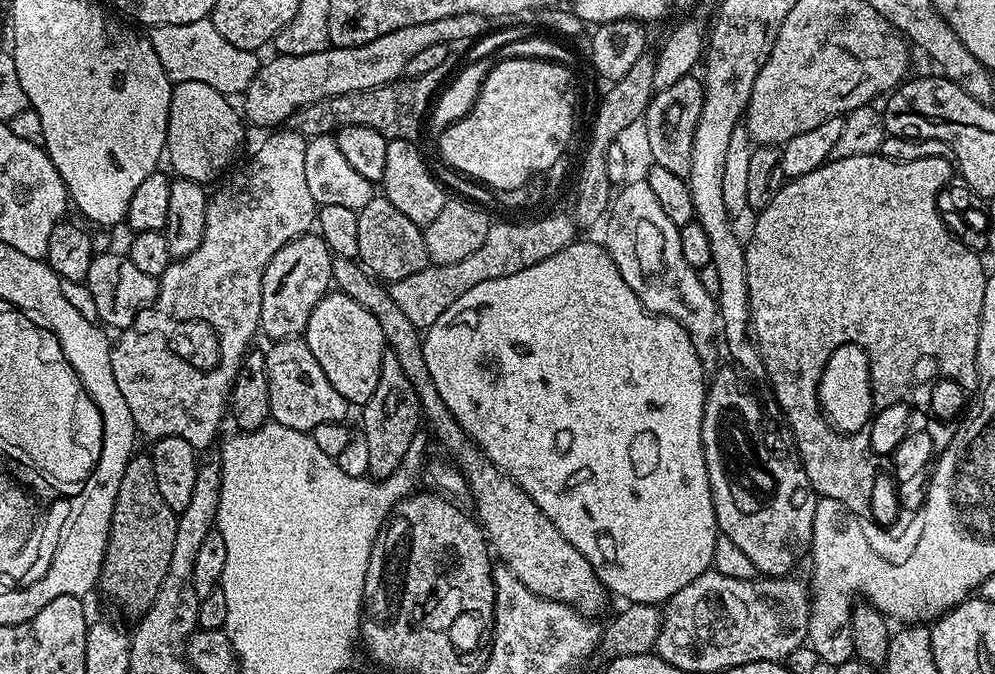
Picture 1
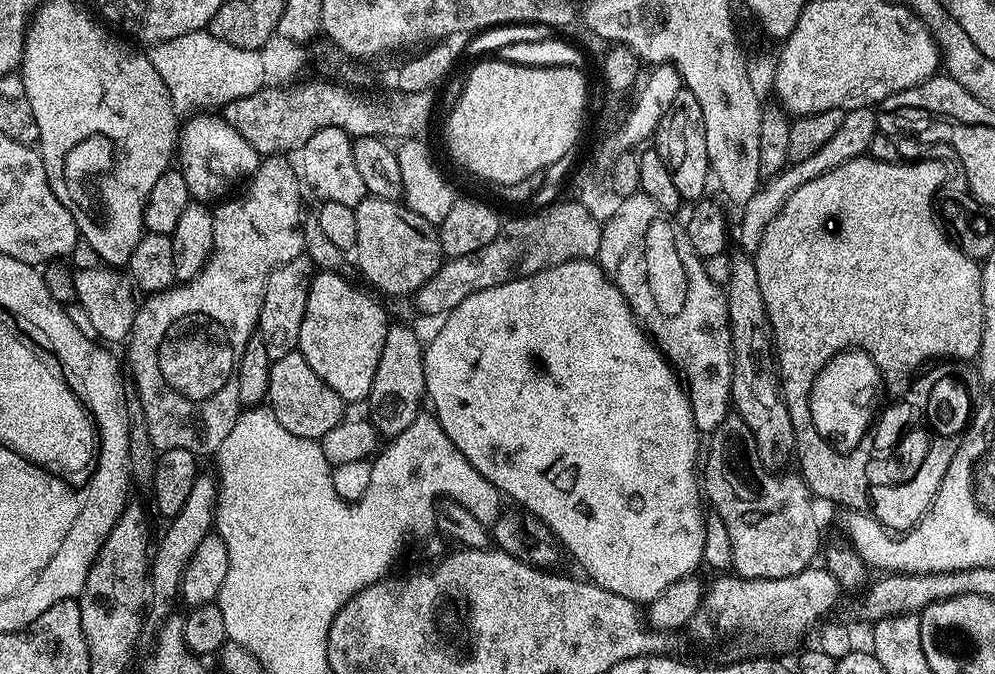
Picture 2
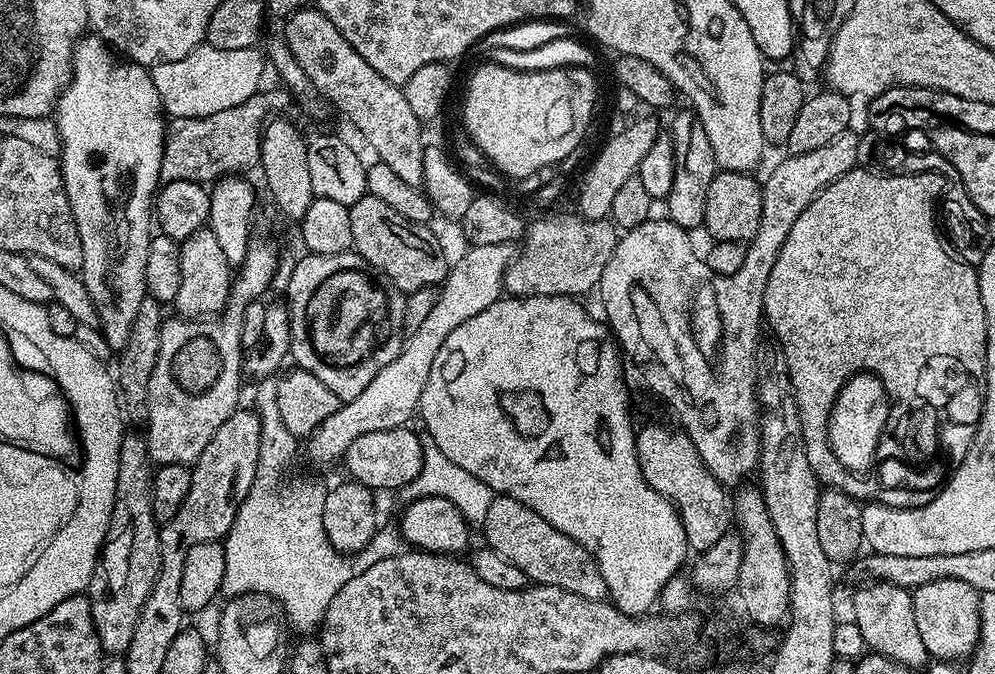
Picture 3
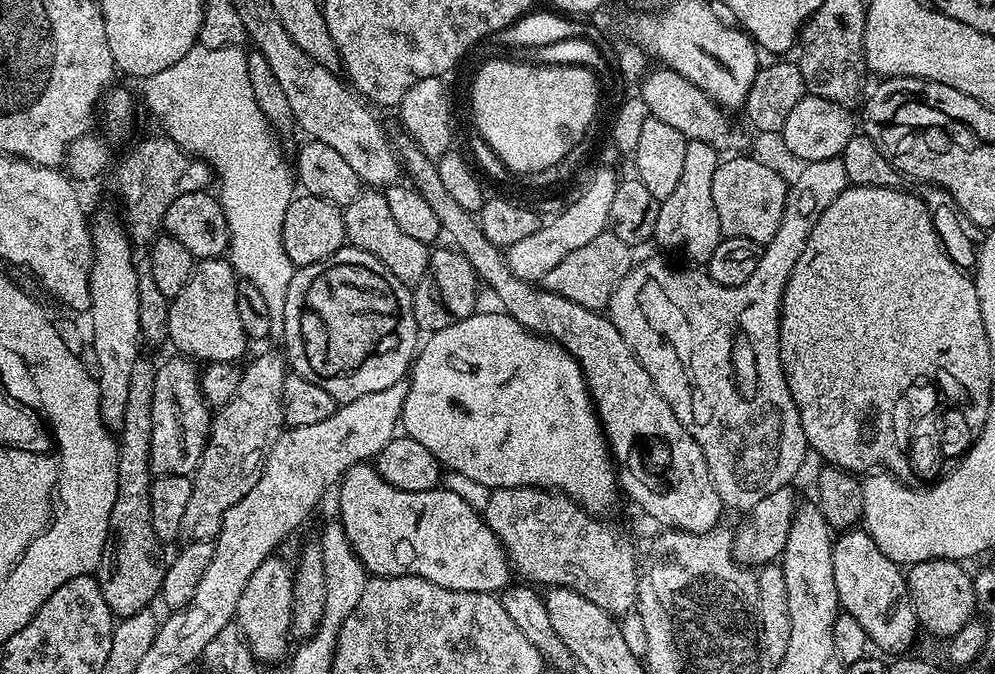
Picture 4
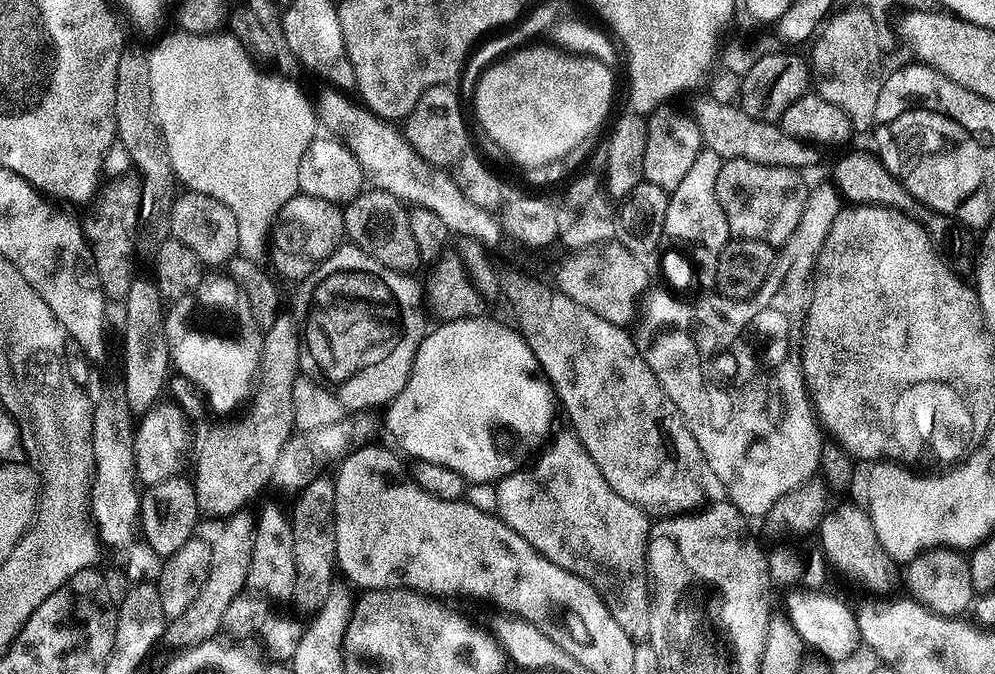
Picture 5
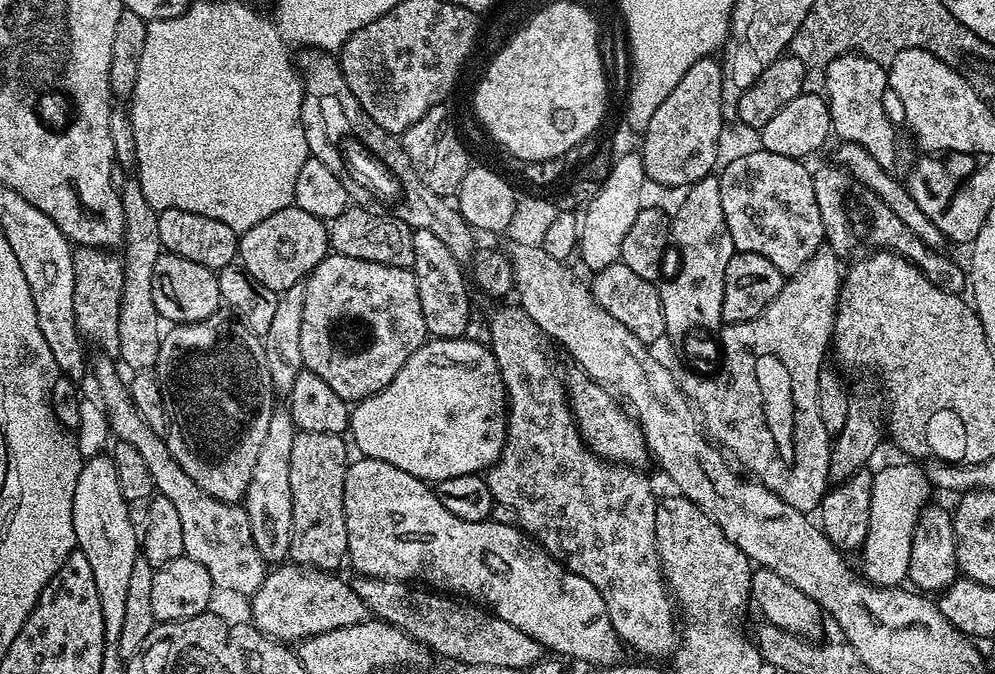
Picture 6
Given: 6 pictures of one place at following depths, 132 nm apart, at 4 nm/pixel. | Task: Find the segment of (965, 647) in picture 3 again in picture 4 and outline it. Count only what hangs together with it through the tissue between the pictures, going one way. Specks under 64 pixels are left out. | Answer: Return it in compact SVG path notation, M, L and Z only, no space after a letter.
M927 560L913 564L907 569L908 593L916 611L916 623L923 631L925 628L936 636L947 638L958 634L958 630L962 630L962 626L966 626L966 622L970 622L977 615L978 609L972 585L973 573L967 572L964 567L965 565L958 560Z

